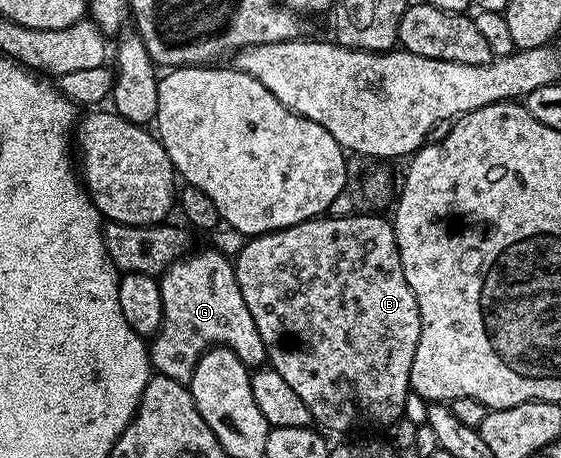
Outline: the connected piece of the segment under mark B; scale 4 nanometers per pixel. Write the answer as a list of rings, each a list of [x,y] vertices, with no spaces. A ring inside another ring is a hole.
[[[325,214],[314,220],[307,220],[301,224],[295,224],[289,228],[279,228],[276,232],[263,232],[260,236],[254,236],[243,241],[244,245],[240,248],[240,253],[234,256],[234,267],[236,277],[238,278],[238,290],[242,290],[242,298],[246,301],[246,306],[250,309],[250,315],[254,317],[254,326],[258,326],[258,334],[262,334],[262,342],[268,351],[267,363],[270,367],[282,374],[282,378],[286,378],[286,383],[298,393],[298,398],[302,398],[302,402],[306,402],[306,410],[310,410],[313,421],[321,429],[329,428],[332,432],[352,432],[355,428],[384,428],[395,425],[396,421],[405,415],[404,407],[406,406],[407,396],[410,393],[410,370],[414,366],[414,354],[418,350],[418,338],[420,337],[420,311],[418,310],[418,302],[414,290],[410,290],[410,282],[406,282],[406,274],[402,266],[402,258],[398,250],[398,242],[396,241],[396,229],[391,219],[383,220],[380,214],[372,214],[376,216],[332,216],[333,214]]]

